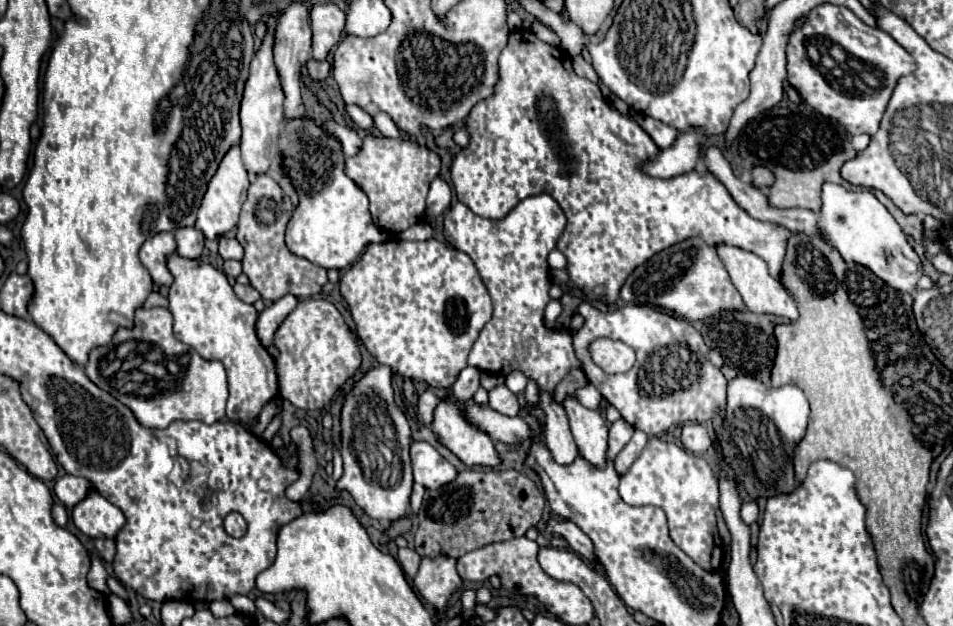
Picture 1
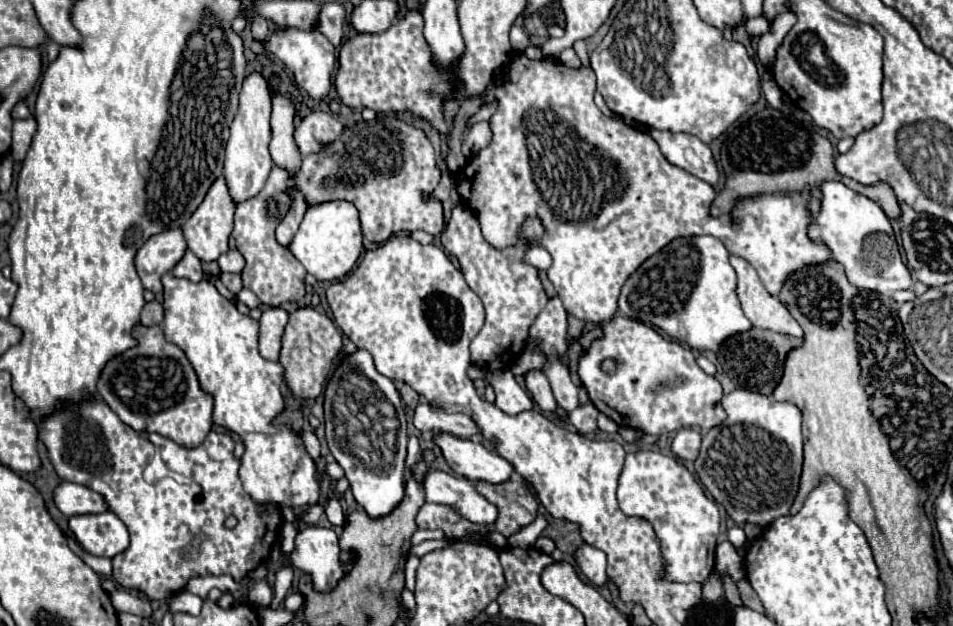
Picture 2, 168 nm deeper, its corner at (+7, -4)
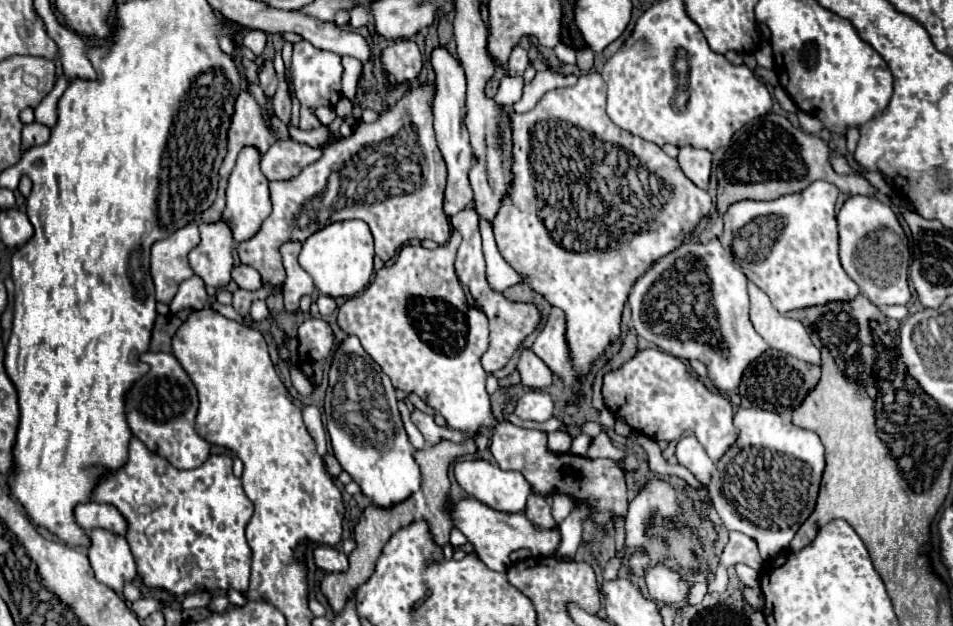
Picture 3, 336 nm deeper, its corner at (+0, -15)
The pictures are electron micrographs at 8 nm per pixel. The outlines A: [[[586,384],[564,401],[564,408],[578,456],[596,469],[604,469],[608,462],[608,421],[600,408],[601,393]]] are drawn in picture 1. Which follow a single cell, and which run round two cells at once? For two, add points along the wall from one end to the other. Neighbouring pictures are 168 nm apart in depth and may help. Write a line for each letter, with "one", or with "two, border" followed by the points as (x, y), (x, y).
A: two, border (575, 395), (588, 408), (600, 409)

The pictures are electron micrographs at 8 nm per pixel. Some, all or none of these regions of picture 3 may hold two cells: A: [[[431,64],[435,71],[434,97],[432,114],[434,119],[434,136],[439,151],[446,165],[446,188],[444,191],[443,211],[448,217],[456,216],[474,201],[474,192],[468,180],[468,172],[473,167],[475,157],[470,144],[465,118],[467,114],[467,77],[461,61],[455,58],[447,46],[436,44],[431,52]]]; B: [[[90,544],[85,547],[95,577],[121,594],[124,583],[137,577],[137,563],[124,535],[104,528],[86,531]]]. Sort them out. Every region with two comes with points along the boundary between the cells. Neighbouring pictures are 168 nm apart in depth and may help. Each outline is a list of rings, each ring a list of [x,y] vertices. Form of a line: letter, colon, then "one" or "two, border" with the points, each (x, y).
A: one
B: one

